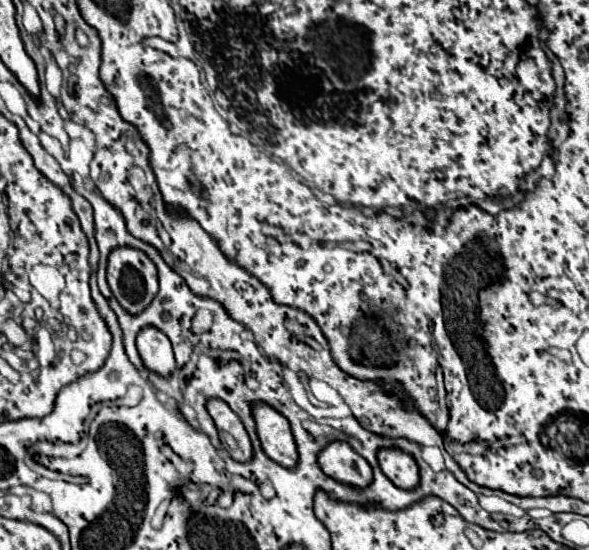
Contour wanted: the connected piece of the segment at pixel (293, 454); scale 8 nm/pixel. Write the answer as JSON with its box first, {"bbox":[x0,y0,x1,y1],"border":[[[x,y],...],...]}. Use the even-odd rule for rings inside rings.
{"bbox":[253,403,299,469],"border":[[[265,403],[253,405],[253,417],[257,423],[259,441],[267,457],[271,457],[275,463],[287,469],[293,469],[297,465],[299,455],[289,421]]]}

